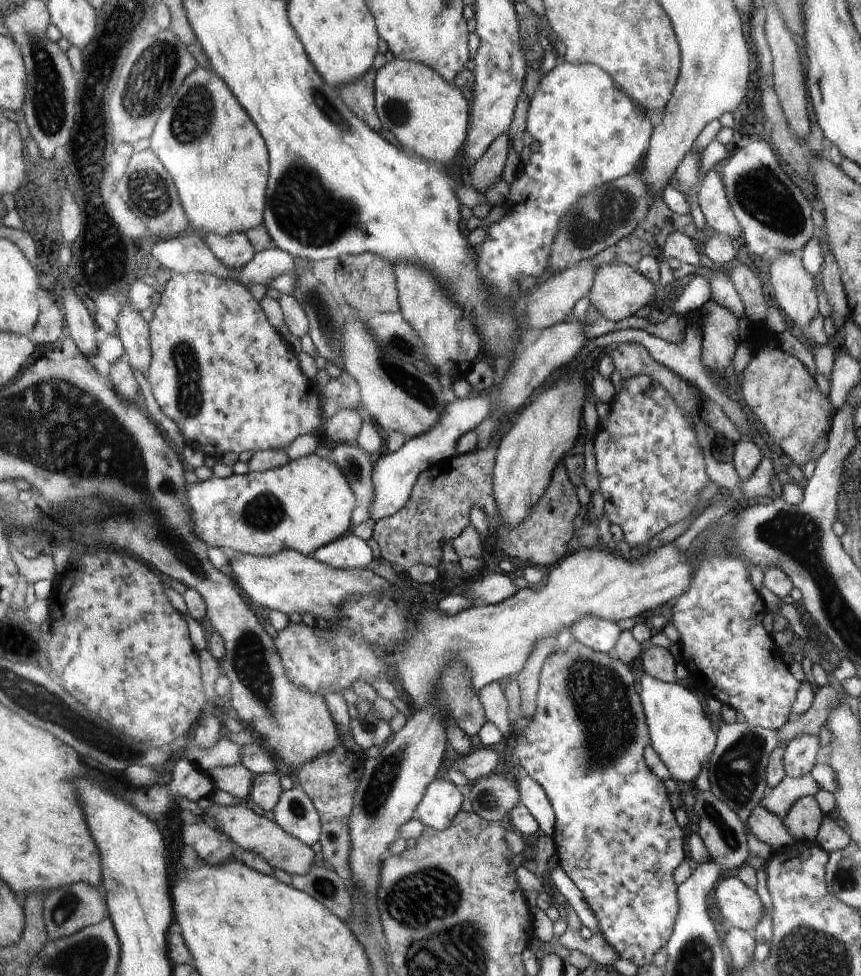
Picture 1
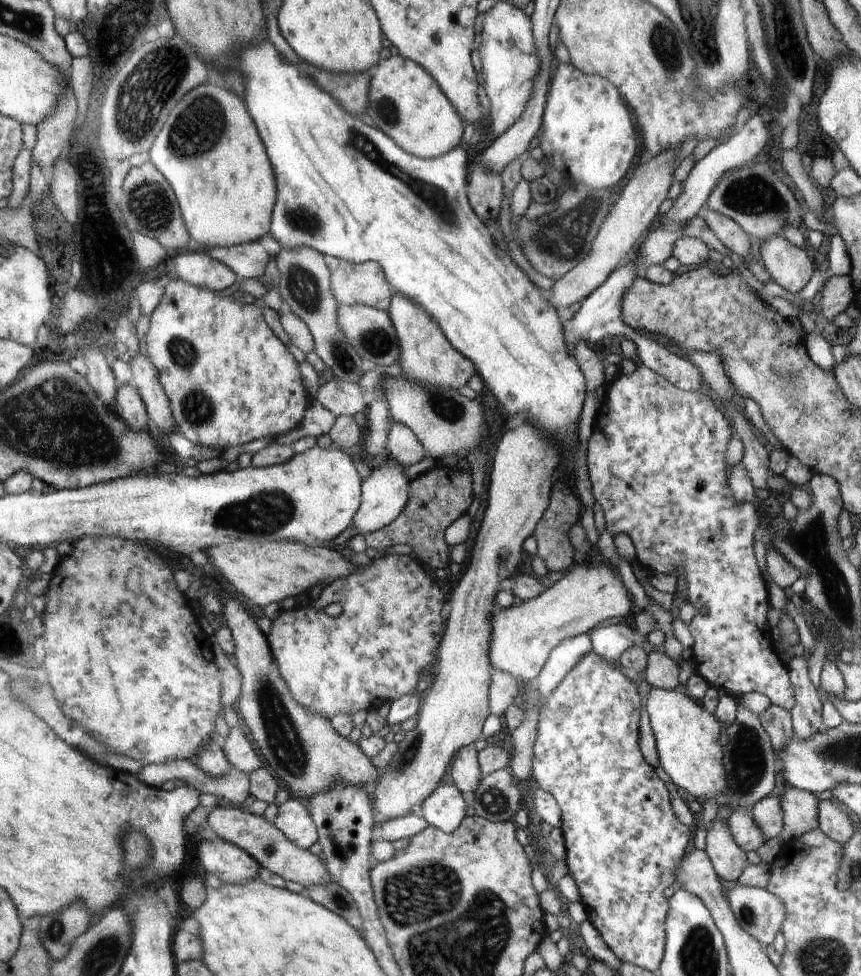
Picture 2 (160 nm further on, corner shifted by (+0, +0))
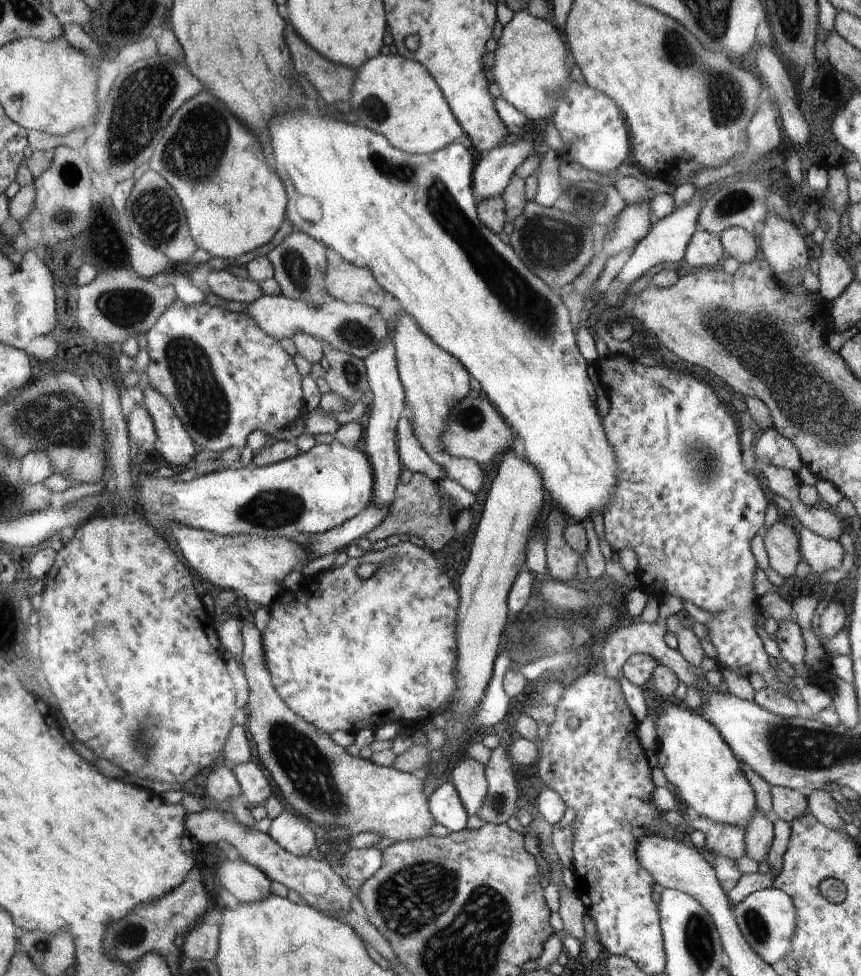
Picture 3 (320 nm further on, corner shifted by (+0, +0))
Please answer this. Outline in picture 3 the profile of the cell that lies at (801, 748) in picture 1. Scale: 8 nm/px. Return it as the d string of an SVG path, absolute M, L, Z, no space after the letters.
M780 622L774 639L780 647L785 662L794 668L799 664L804 664L805 642L797 622Z

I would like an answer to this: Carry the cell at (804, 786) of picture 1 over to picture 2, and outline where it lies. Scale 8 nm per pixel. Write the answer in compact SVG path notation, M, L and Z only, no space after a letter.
M777 792L761 799L754 804L750 815L754 818L756 826L760 826L764 838L781 837L783 828L783 813L780 808L780 795Z

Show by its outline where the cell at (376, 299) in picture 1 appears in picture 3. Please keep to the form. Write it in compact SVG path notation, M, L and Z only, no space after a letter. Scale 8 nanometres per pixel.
M332 250L328 260L334 262L334 266L326 268L324 276L324 286L329 296L344 303L361 303L380 310L386 300L386 292L368 268L359 268L340 260L340 256Z

